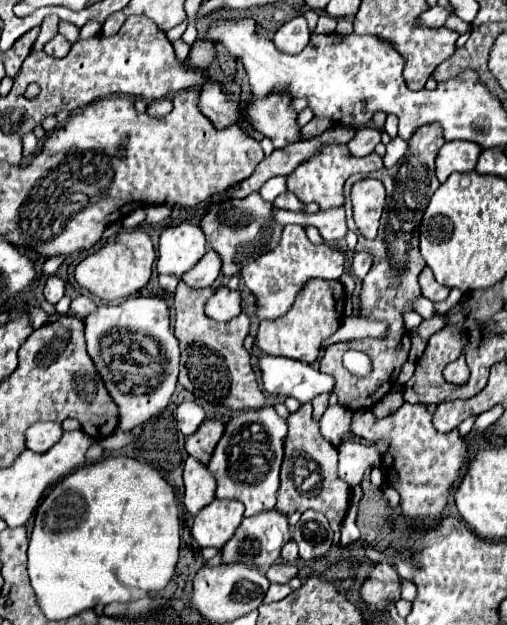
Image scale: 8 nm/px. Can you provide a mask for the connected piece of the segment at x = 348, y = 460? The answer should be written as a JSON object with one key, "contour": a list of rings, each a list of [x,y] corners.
{"contour":[[[343,441],[339,447],[339,477],[347,481],[351,487],[359,485],[363,473],[369,467],[379,467],[377,455],[385,455],[387,449],[389,449],[387,441],[379,441],[373,445]]]}

